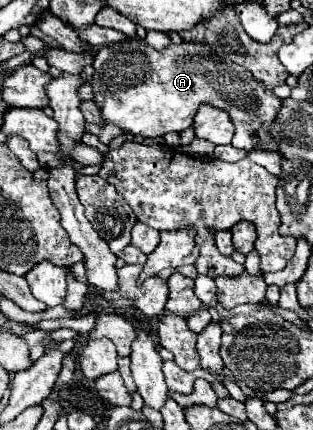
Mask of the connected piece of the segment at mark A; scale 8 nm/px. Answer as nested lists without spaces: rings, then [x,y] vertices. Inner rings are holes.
[[[129,39],[119,45],[103,47],[95,55],[93,67],[97,73],[91,79],[93,101],[97,103],[105,125],[121,127],[141,139],[159,137],[171,131],[187,129],[199,105],[207,101],[211,105],[221,105],[221,109],[231,113],[231,119],[235,121],[233,147],[245,151],[275,151],[275,143],[253,143],[251,135],[259,129],[259,125],[269,125],[275,119],[281,99],[263,89],[263,85],[259,85],[247,69],[219,61],[215,53],[201,43],[181,43],[155,51],[141,39]]]

